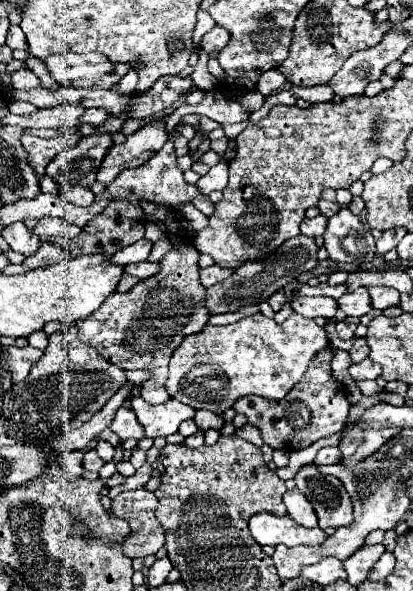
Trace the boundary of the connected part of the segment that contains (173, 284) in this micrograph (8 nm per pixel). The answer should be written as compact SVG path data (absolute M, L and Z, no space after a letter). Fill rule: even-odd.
M179 231L175 235L179 235L179 237L175 237L173 249L167 251L163 255L163 259L159 261L159 265L161 265L159 273L155 273L153 277L149 277L145 281L139 281L127 293L111 293L105 299L105 303L101 305L101 309L97 309L97 313L91 313L87 319L77 321L79 339L85 345L95 347L109 363L113 363L125 371L129 371L129 369L149 369L151 371L149 380L139 387L139 393L147 403L152 405L158 405L170 399L162 383L166 383L168 379L168 364L173 351L179 347L179 343L187 335L201 331L209 319L209 313L205 309L205 287L199 283L199 265L197 265L199 251L195 249L189 231Z

